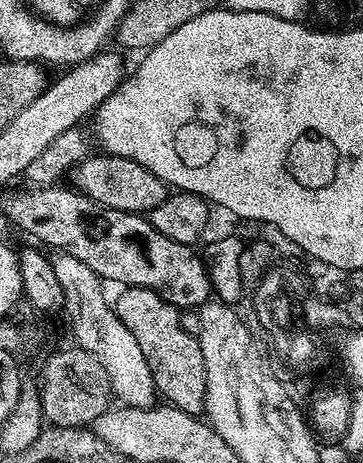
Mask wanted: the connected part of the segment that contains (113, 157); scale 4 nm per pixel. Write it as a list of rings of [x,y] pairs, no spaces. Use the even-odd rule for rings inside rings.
[[[99,152],[96,155],[96,158],[94,156],[84,158],[74,167],[73,186],[80,194],[89,196],[105,208],[141,215],[146,215],[157,208],[157,204],[166,200],[169,193],[167,183],[162,182],[149,168],[137,164],[132,158],[122,158],[119,154]]]

